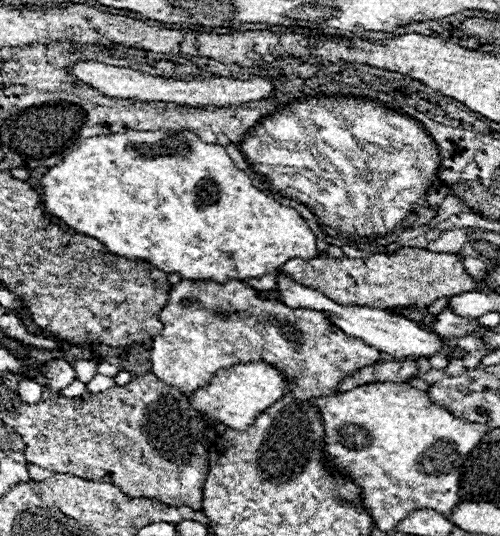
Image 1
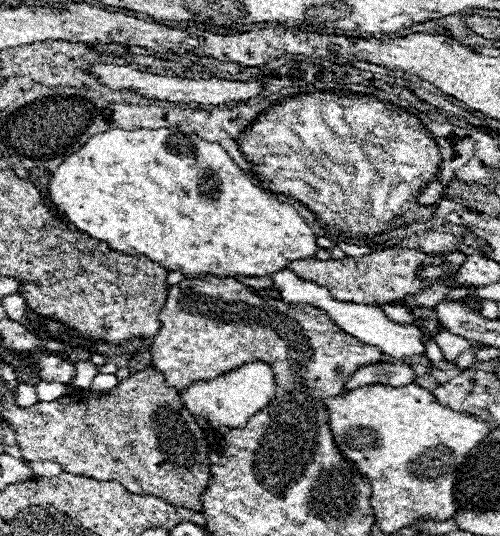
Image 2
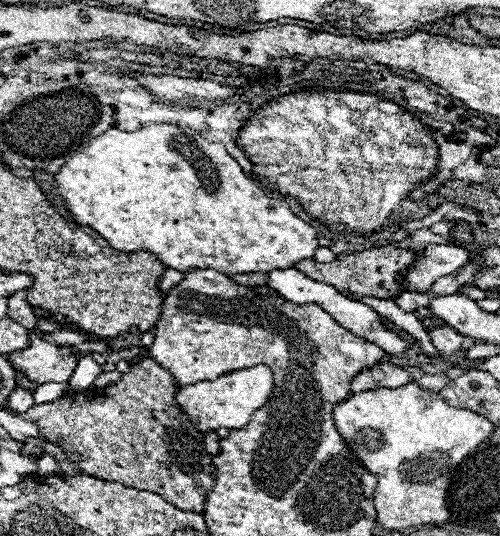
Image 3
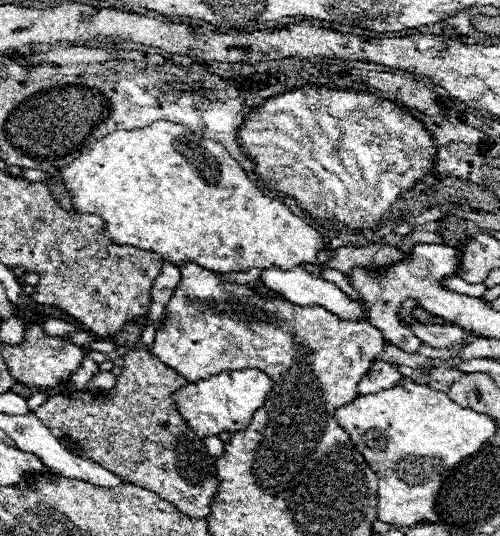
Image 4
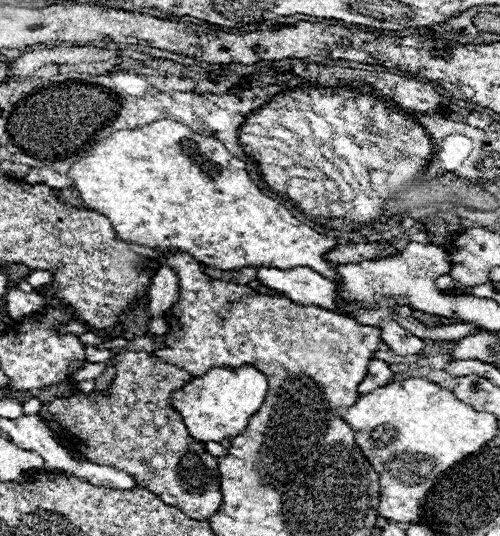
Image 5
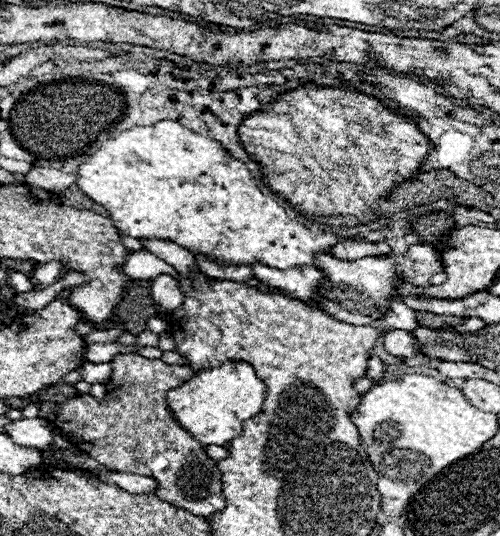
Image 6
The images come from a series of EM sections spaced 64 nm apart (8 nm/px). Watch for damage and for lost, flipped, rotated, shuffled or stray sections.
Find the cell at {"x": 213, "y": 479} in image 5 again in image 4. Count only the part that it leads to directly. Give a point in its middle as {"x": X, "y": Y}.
{"x": 134, "y": 430}

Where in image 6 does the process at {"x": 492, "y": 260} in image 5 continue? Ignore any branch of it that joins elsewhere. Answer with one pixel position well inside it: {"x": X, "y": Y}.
{"x": 471, "y": 255}

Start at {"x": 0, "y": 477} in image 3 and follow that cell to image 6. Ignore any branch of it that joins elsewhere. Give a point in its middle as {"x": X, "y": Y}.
{"x": 5, "y": 455}

